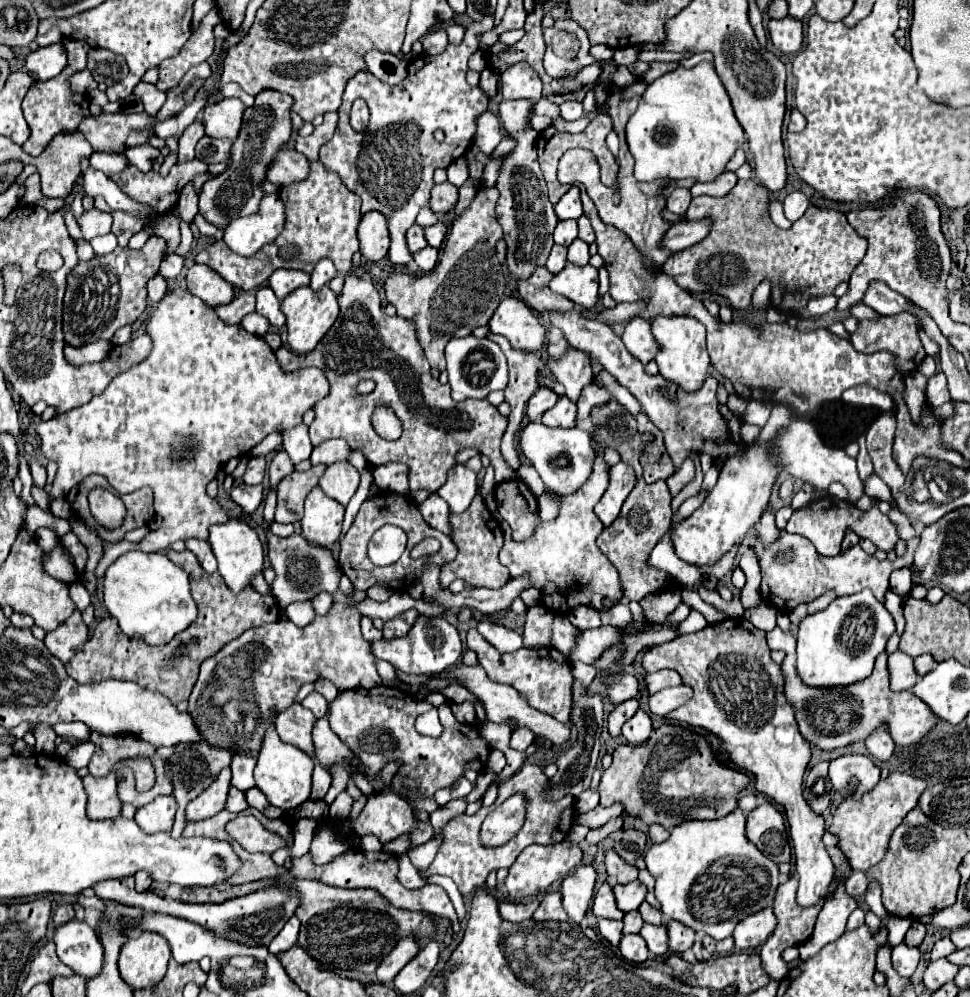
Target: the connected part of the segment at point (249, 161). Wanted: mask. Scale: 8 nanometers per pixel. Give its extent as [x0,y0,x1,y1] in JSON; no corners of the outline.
[199,90,293,228]

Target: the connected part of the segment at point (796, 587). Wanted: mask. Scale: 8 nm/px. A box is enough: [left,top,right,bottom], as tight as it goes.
[755,530,919,612]

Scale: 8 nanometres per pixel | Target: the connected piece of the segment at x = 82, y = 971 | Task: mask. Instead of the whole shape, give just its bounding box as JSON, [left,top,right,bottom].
[53,920,103,978]

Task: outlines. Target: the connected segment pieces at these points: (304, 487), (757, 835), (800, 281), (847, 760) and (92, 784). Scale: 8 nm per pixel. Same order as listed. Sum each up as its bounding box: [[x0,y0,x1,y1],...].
[[275,464,325,524],[747,802,791,862],[663,180,867,310],[829,756,879,800],[83,772,121,820]]

